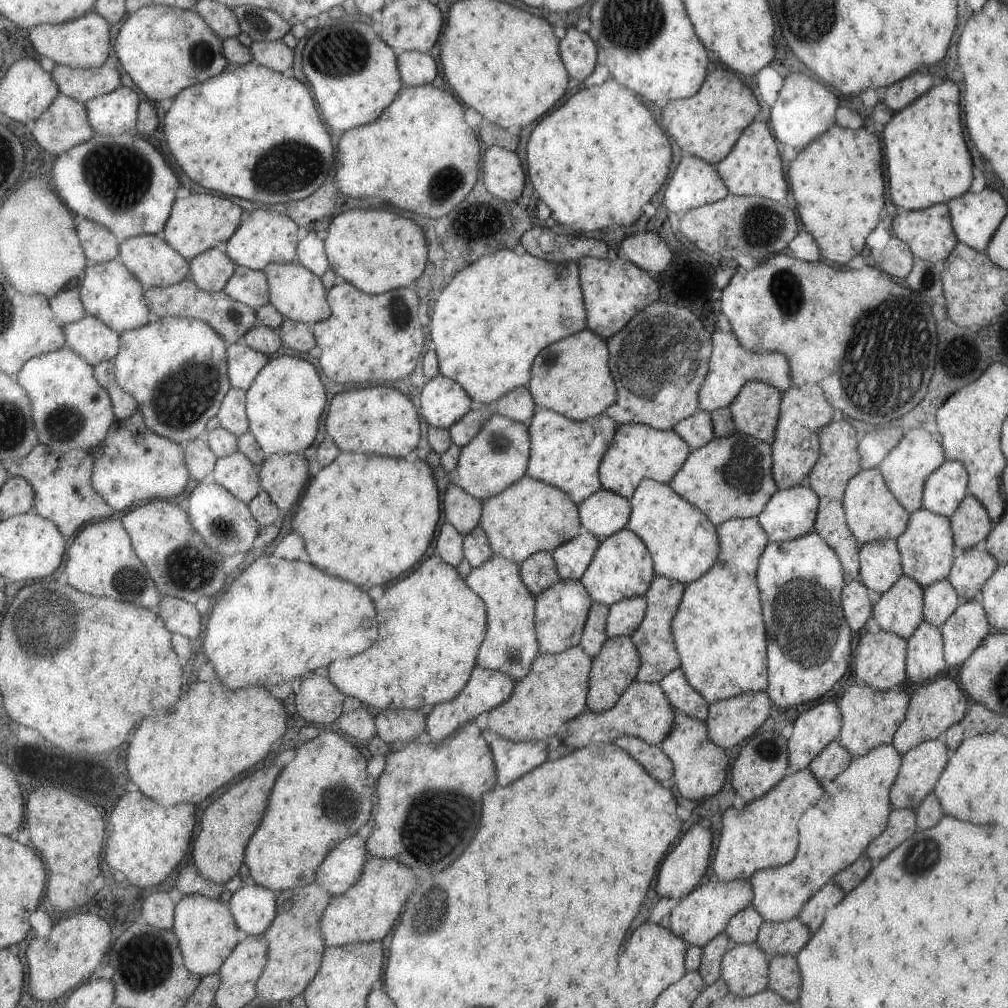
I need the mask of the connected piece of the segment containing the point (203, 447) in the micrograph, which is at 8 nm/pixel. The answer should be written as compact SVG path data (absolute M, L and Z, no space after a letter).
M205 437L193 439L186 446L186 461L193 479L202 482L216 469L218 456Z

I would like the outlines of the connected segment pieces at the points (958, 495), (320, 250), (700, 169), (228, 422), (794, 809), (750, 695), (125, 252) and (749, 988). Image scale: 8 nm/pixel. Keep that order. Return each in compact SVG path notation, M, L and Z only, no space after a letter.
M943 461L925 479L922 507L948 519L967 494L967 473L959 461Z
M312 230L298 242L297 256L299 263L321 278L333 268L326 253L326 241L317 236L317 231Z
M684 154L667 182L662 202L668 212L680 215L702 204L721 200L727 193L714 165Z
M233 388L228 392L222 410L218 414L221 426L234 432L238 437L245 435L250 430L246 407L247 391Z
M808 767L795 771L791 775L783 777L773 788L770 788L763 796L744 803L741 810L726 808L721 814L721 830L717 838L717 848L711 868L716 877L723 882L732 880L750 880L750 876L758 870L778 867L795 858L798 847L798 818L812 807L821 798L824 788L815 780Z
M742 692L725 700L708 703L708 715L704 720L709 740L719 748L733 748L747 740L767 718L774 714L771 699L765 692Z
M141 235L122 241L120 256L121 262L130 268L145 288L173 286L191 277L190 259L184 257L173 245L163 240L161 235Z
M757 943L732 944L720 960L720 977L725 981L729 993L738 997L748 997L751 993L768 989L768 959Z

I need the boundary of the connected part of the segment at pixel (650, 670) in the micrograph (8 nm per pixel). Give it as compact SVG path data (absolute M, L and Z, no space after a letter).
M654 575L654 580L650 583L650 588L645 594L645 618L630 636L630 639L634 641L634 647L638 649L638 655L641 657L641 666L638 668L635 680L644 683L658 683L668 672L679 667L679 657L674 647L670 624L683 591L684 585L679 581Z

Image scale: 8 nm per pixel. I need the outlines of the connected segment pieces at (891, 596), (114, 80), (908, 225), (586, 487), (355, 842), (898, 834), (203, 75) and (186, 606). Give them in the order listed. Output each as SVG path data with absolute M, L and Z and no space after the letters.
M901 575L885 592L878 602L872 604L872 618L881 631L892 632L906 641L922 620L922 596L924 588L907 575Z
M56 63L51 73L58 82L61 94L85 104L121 87L121 72L117 68L80 69Z
M937 203L923 210L904 209L892 220L892 234L909 247L913 257L932 263L943 262L958 241L950 223L948 206L945 203Z
M539 410L531 421L532 455L528 475L562 488L580 505L595 491L602 488L598 479L598 466L613 442L618 422L607 416L595 416L595 420L576 421L553 410Z
M352 835L339 843L318 868L318 880L333 896L351 890L362 877L371 854L367 839Z
M893 809L888 814L887 826L871 843L866 846L864 854L876 863L887 856L900 842L910 837L916 828L916 816L909 809Z
M155 2L130 14L119 31L115 47L134 84L151 100L159 102L174 99L186 88L221 74L230 63L225 56L224 39L200 13Z
M164 595L159 606L159 614L173 634L196 639L203 630L201 611L196 604L190 603L188 600Z

